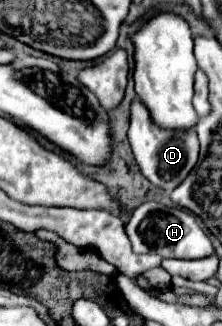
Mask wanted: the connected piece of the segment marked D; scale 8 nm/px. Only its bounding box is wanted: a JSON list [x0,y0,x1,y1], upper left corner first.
[128,98,198,192]

